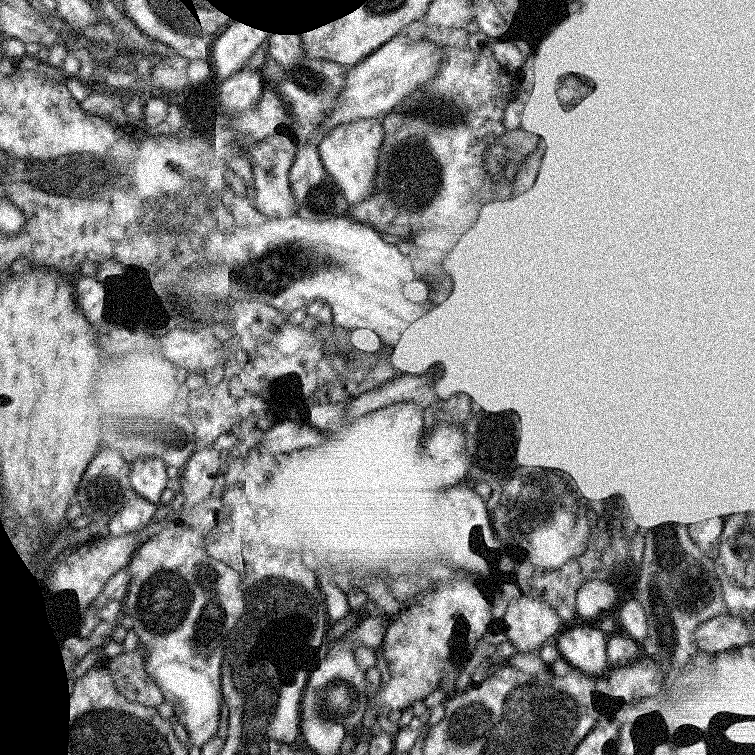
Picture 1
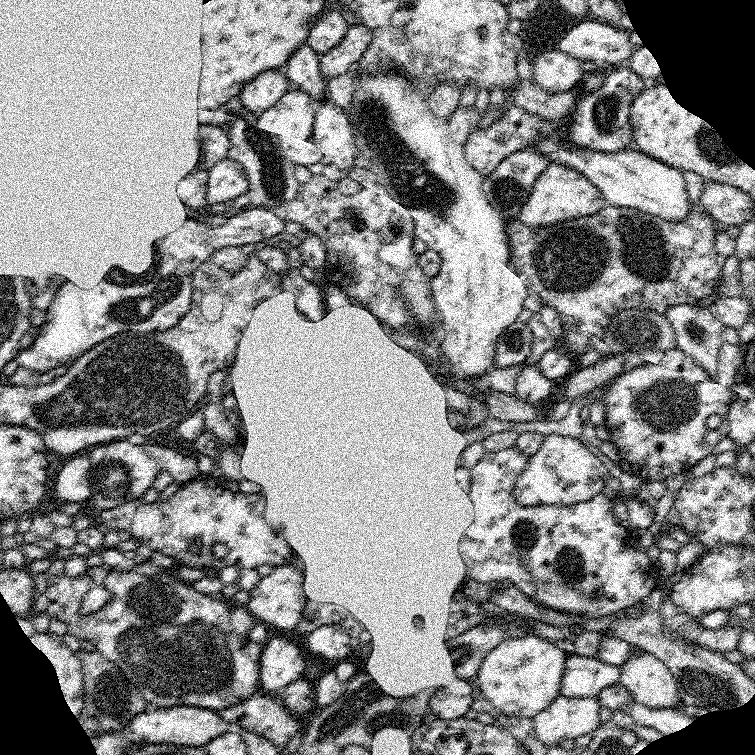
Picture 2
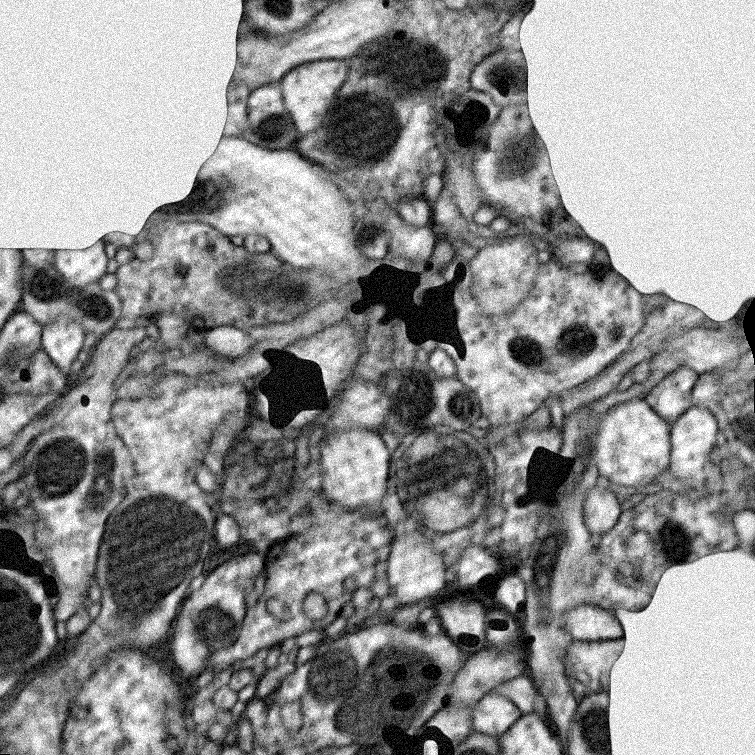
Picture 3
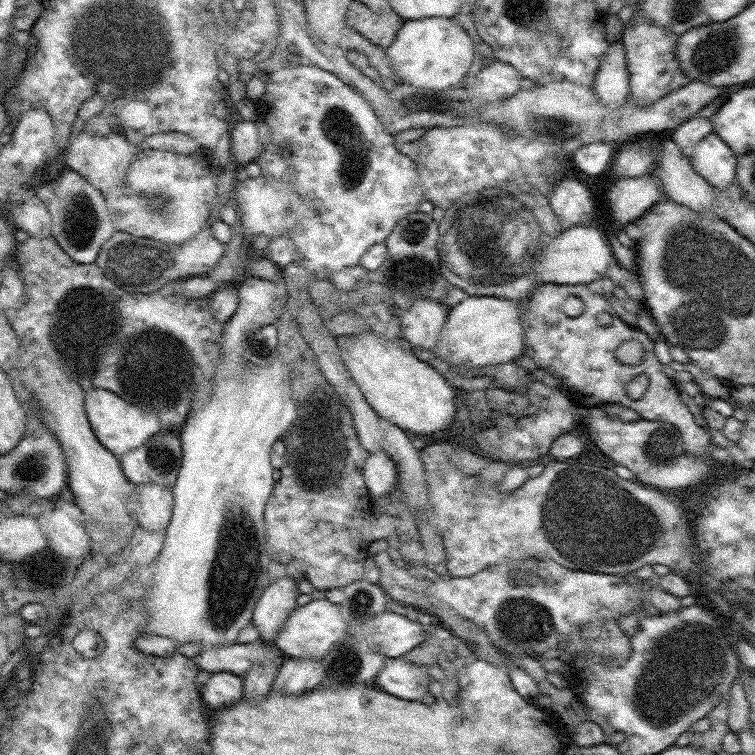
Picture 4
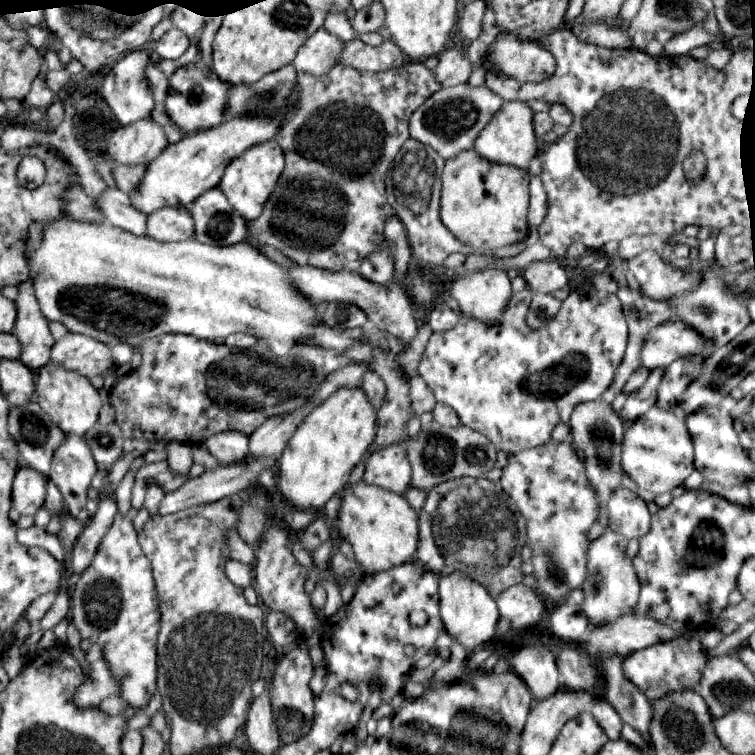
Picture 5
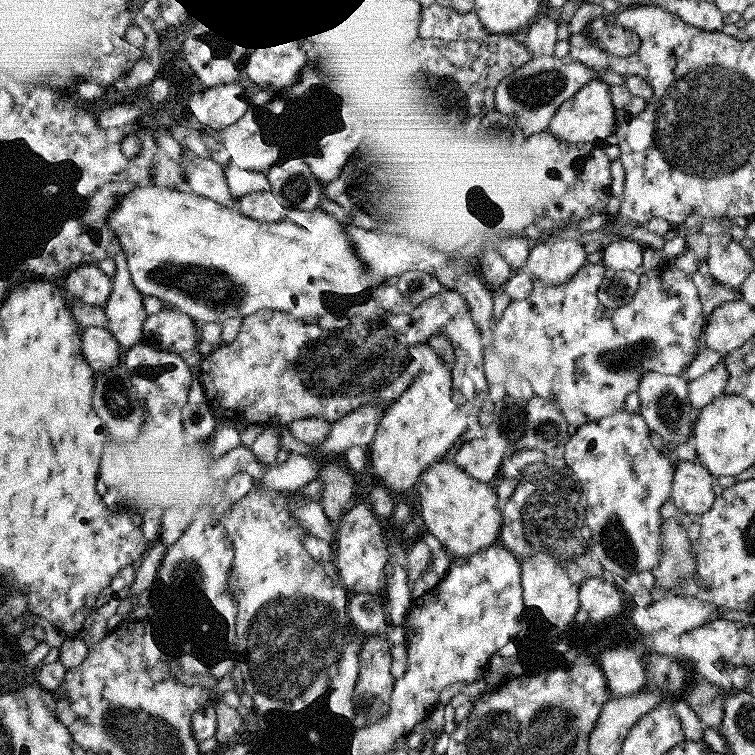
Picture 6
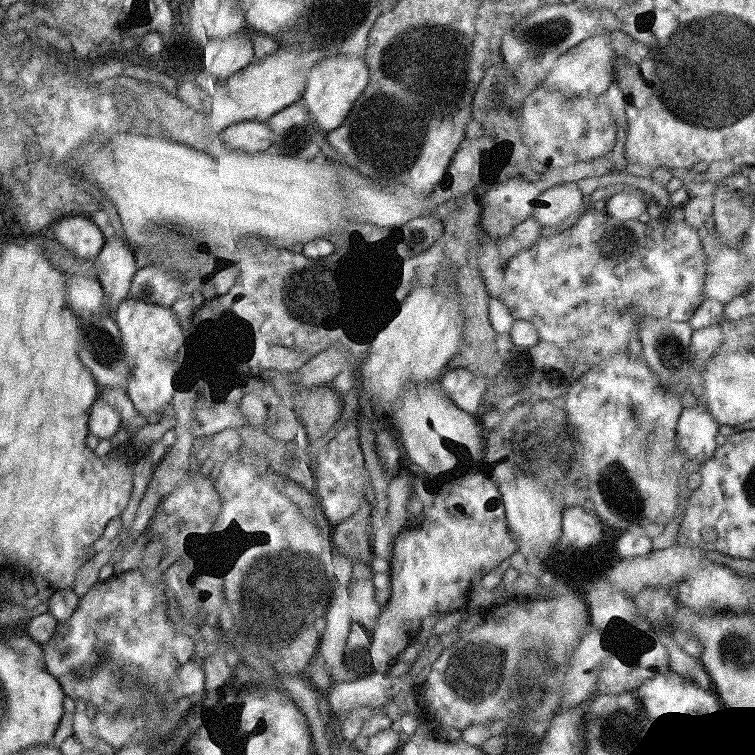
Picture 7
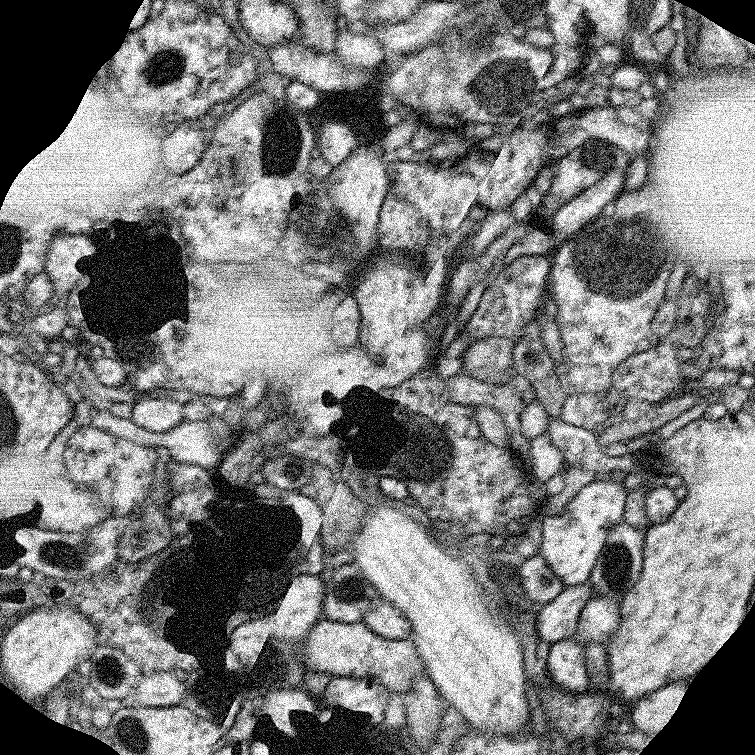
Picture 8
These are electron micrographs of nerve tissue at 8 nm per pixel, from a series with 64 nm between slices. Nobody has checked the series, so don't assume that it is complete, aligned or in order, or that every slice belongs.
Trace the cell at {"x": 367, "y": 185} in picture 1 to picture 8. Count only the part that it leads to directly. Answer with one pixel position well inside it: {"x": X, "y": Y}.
{"x": 288, "y": 611}

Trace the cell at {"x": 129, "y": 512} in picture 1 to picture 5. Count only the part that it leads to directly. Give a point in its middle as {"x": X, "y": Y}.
{"x": 70, "y": 529}

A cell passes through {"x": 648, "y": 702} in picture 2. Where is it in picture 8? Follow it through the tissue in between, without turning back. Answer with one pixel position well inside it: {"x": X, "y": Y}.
{"x": 68, "y": 258}

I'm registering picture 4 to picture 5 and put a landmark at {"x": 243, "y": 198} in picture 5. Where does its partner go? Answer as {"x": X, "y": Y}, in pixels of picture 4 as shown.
{"x": 136, "y": 435}

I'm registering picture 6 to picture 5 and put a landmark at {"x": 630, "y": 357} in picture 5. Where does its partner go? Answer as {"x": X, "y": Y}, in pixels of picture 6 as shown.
{"x": 703, "y": 337}

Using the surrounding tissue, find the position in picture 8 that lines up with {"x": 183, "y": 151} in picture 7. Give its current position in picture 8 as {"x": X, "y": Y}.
{"x": 433, "y": 671}

